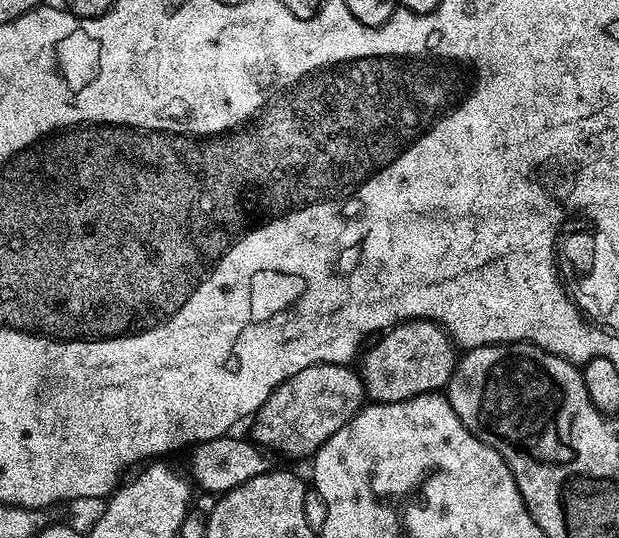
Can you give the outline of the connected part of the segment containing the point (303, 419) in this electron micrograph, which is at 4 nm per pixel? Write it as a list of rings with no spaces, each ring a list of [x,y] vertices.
[[[323,362],[302,368],[302,372],[278,384],[278,388],[274,388],[272,395],[260,405],[251,423],[251,441],[265,451],[273,450],[288,458],[311,459],[319,446],[326,444],[338,428],[346,425],[360,411],[365,398],[364,383],[351,365]]]

